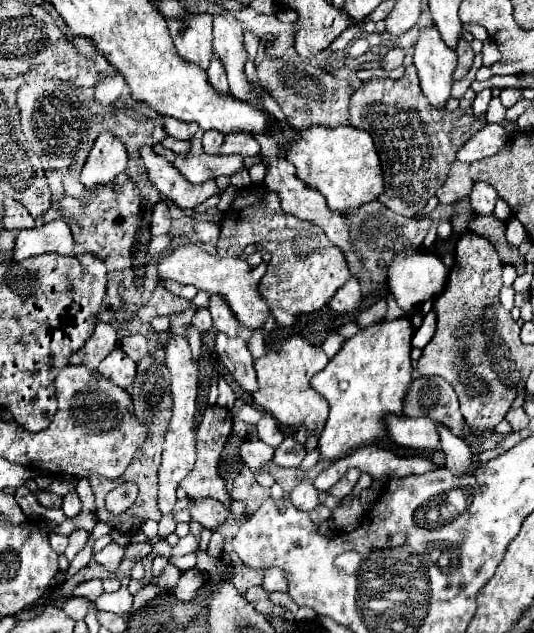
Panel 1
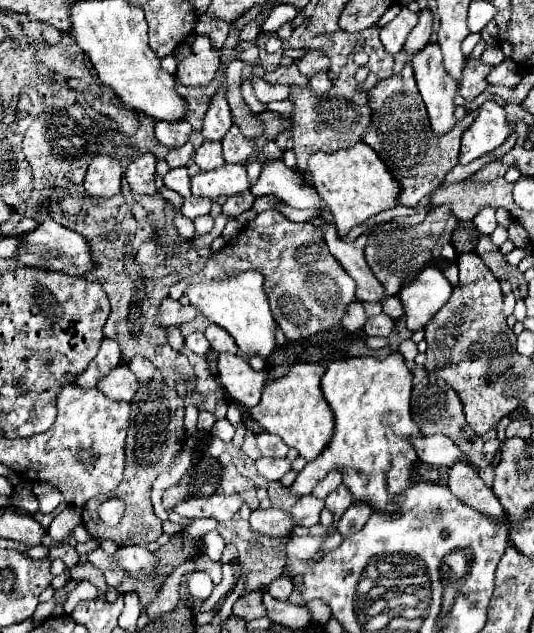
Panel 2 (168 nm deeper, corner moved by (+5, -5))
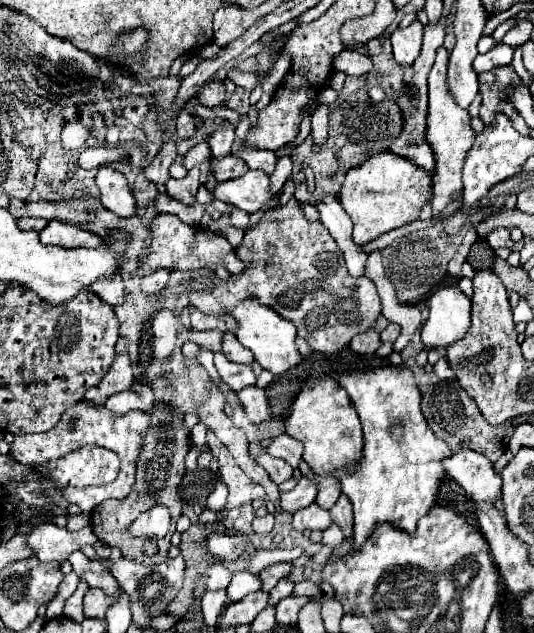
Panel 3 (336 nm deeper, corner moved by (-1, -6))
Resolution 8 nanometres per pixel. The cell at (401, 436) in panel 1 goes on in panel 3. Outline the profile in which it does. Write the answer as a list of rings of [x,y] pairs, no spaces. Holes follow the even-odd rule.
[[[460,450],[446,458],[446,470],[450,478],[454,478],[464,488],[472,502],[496,504],[500,500],[502,480],[486,456],[474,450]]]

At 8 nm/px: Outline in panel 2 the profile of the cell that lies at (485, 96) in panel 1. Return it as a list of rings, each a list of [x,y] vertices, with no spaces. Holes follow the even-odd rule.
[[[486,101],[484,105],[480,105],[476,121],[462,135],[460,163],[466,165],[476,157],[482,157],[484,153],[496,149],[508,139],[508,135],[510,131],[504,109],[494,101]]]

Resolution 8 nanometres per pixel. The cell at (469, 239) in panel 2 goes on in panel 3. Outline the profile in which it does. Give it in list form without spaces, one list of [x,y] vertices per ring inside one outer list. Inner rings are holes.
[[[478,240],[478,244],[474,244],[474,248],[470,250],[468,262],[472,264],[474,270],[492,270],[494,250],[490,248],[490,244],[486,240]]]

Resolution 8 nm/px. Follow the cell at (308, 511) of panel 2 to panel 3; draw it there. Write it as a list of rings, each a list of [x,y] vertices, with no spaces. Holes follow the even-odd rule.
[[[310,504],[308,508],[296,512],[292,522],[296,530],[326,530],[330,524],[332,524],[330,512],[322,510],[318,504]]]

